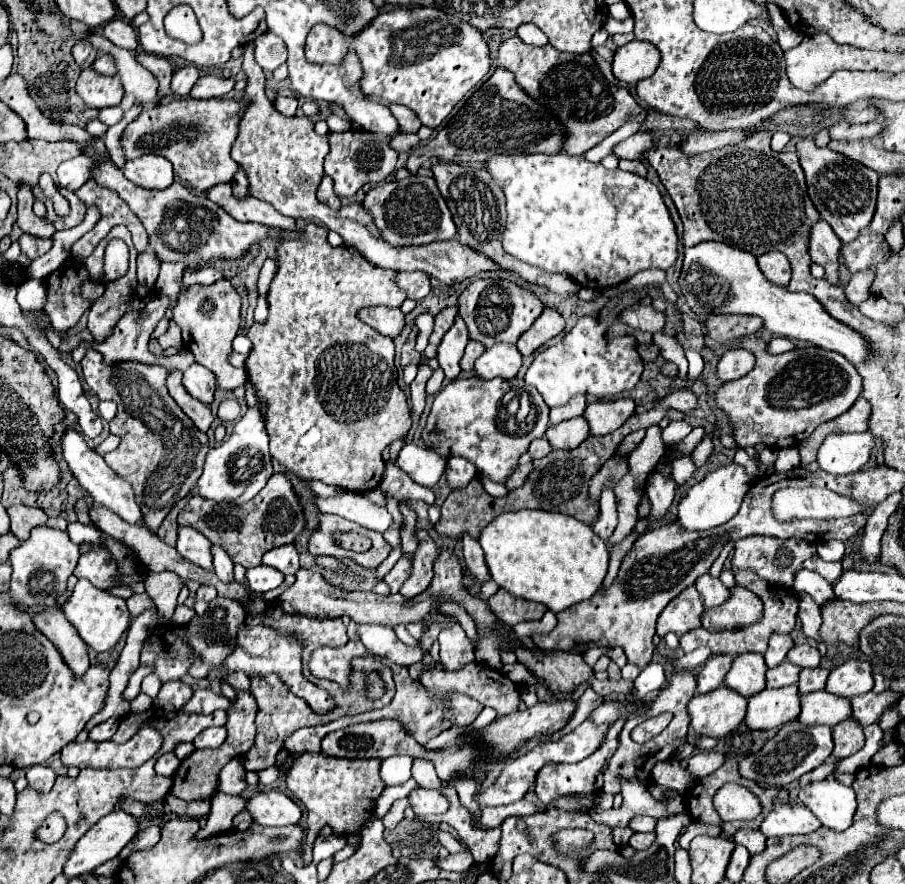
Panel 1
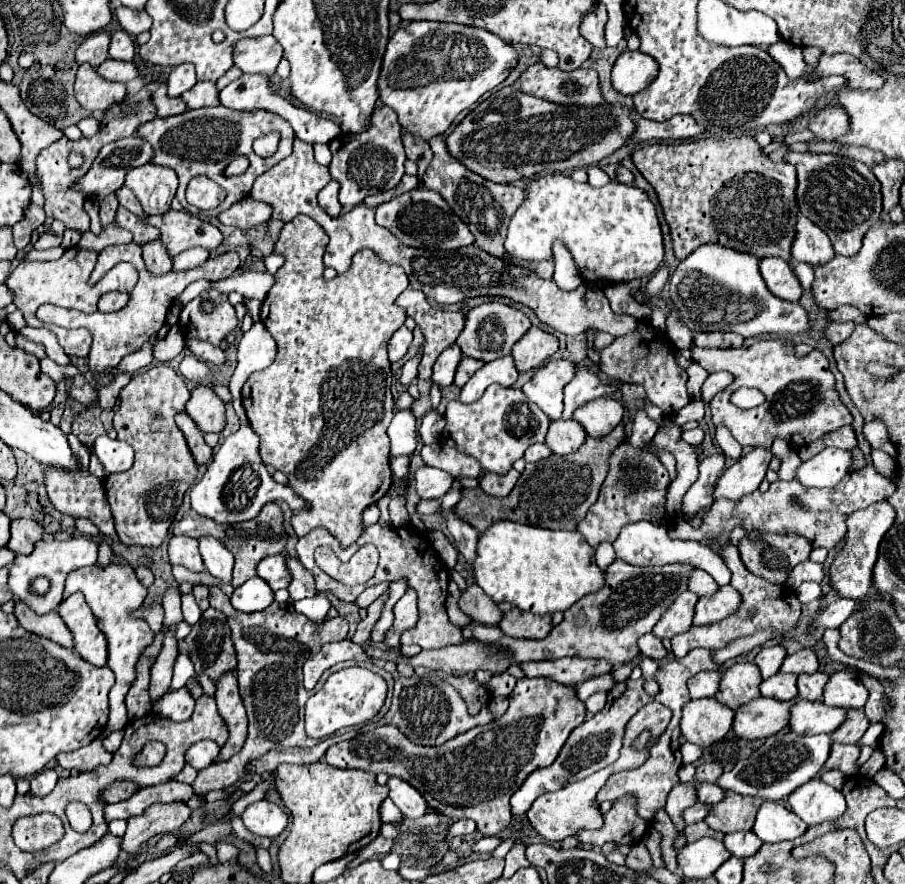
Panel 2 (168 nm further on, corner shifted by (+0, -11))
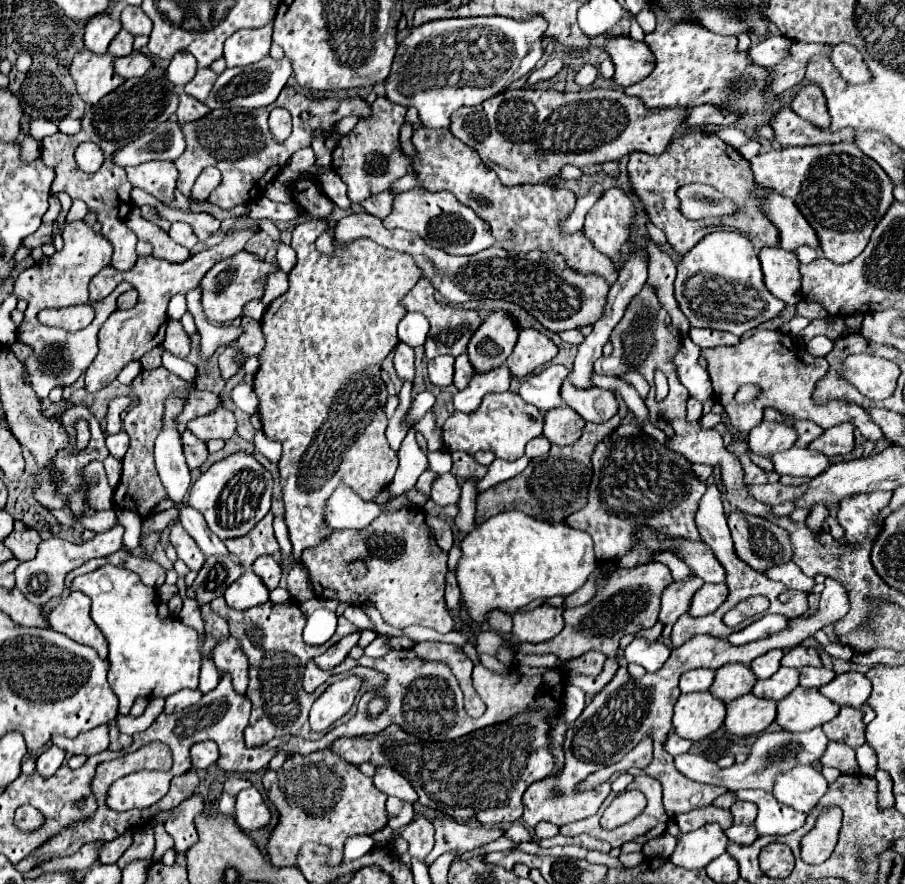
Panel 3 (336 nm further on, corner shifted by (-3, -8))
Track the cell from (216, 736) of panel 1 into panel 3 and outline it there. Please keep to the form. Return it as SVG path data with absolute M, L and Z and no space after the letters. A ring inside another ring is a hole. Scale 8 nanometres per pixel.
M208 740L208 742L196 742L190 748L190 758L192 758L192 766L196 770L206 770L208 766L212 766L218 760L216 742L212 742L212 740Z

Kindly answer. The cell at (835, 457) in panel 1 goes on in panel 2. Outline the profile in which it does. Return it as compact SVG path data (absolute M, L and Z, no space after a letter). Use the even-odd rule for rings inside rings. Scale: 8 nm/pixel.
M827 447L815 457L803 461L795 471L795 479L805 487L833 487L833 483L839 483L849 473L849 465L849 451Z

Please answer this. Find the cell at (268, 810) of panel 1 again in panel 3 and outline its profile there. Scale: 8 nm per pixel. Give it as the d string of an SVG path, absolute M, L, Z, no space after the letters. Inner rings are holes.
M256 788L242 790L236 796L236 824L244 830L266 828L272 820L272 814Z

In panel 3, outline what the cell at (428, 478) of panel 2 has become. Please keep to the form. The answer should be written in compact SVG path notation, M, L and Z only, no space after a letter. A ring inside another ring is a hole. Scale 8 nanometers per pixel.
M450 472L438 476L432 482L432 500L436 504L440 504L440 506L456 504L458 502L458 496L460 496L460 486L458 486L456 478Z

